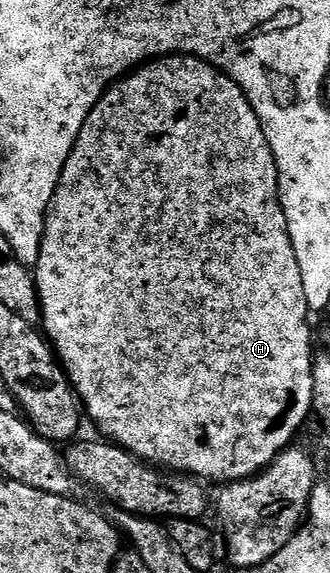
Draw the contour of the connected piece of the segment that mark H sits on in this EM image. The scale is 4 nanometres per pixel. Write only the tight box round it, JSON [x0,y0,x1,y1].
[33,54,314,484]

